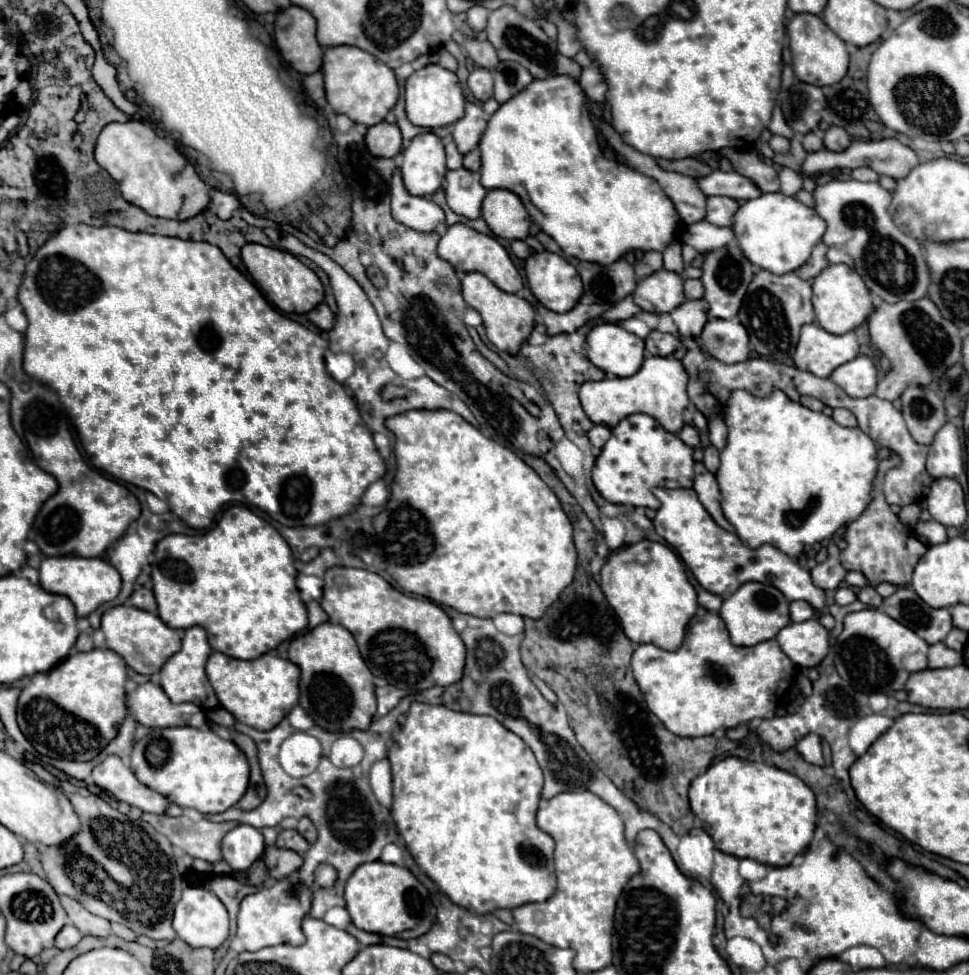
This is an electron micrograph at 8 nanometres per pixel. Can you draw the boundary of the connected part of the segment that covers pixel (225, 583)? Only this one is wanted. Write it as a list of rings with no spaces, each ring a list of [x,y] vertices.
[[[230,505],[222,513],[218,523],[210,531],[206,531],[204,535],[176,535],[176,533],[174,535],[166,535],[164,539],[158,541],[156,551],[154,551],[154,559],[156,561],[154,561],[154,567],[152,567],[152,591],[154,591],[156,603],[158,603],[160,619],[168,627],[174,627],[174,629],[188,629],[188,627],[194,627],[194,625],[204,627],[206,633],[208,633],[208,641],[210,641],[214,651],[220,651],[220,653],[224,653],[228,657],[236,657],[236,659],[256,659],[256,657],[276,649],[282,641],[290,639],[292,635],[296,635],[298,631],[302,631],[308,625],[306,607],[304,607],[300,595],[296,593],[296,567],[294,567],[294,557],[292,557],[292,551],[290,551],[288,543],[282,539],[282,535],[268,521],[260,519],[258,515],[254,515],[244,505]]]

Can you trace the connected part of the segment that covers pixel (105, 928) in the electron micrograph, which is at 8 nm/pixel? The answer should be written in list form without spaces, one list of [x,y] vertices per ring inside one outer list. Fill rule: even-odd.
[[[60,897],[62,899],[62,907],[66,907],[66,913],[72,921],[72,925],[76,925],[82,935],[94,935],[94,937],[108,937],[112,933],[110,929],[110,921],[92,915],[90,911],[86,911],[78,901],[70,899],[70,897]]]

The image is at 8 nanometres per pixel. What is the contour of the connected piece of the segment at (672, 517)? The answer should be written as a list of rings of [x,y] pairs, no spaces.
[[[654,487],[652,493],[658,497],[660,507],[652,519],[656,533],[667,545],[674,547],[682,557],[684,565],[692,571],[696,581],[710,593],[734,593],[742,583],[758,581],[778,587],[788,601],[806,601],[816,611],[826,609],[826,595],[810,579],[808,569],[802,569],[794,559],[776,549],[774,545],[762,545],[760,549],[746,547],[738,535],[724,531],[710,519],[708,511],[702,507],[694,489],[668,489]]]

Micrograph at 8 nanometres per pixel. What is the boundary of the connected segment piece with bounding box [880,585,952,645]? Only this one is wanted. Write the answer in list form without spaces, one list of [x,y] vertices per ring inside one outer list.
[[[910,585],[898,587],[898,591],[884,599],[880,611],[892,619],[908,625],[916,631],[926,643],[940,643],[952,629],[952,615],[948,609],[934,609],[918,599],[916,591]]]

